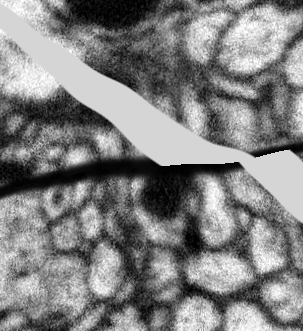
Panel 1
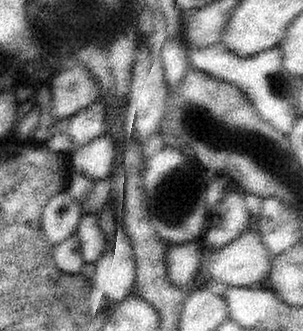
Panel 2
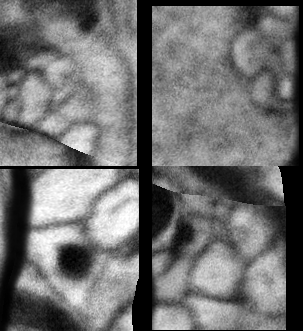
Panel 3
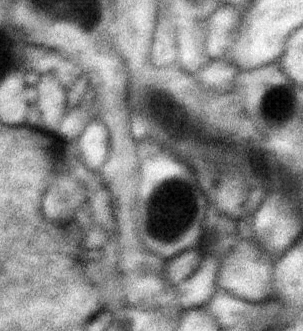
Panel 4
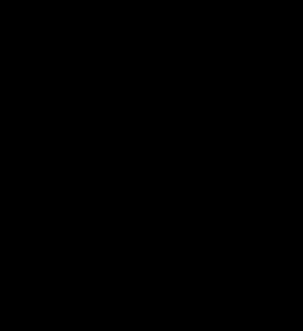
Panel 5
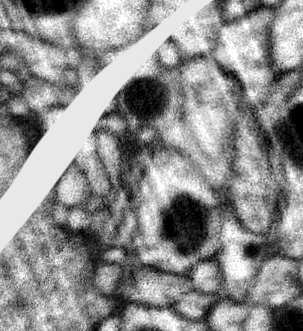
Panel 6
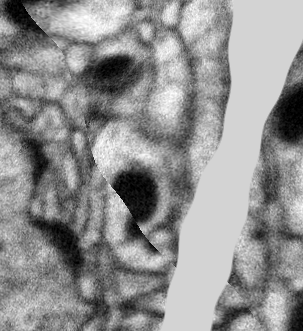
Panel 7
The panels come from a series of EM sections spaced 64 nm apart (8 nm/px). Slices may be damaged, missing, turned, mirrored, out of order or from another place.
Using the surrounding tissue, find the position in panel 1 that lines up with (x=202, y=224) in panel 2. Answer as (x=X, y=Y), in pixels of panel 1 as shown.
(x=190, y=228)

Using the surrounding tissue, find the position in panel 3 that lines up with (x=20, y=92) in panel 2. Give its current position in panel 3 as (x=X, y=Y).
(x=7, y=77)

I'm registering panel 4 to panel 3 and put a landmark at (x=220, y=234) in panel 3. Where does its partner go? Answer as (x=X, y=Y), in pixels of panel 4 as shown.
(x=246, y=235)

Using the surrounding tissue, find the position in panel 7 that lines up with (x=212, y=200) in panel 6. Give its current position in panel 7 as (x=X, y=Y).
(x=163, y=168)

